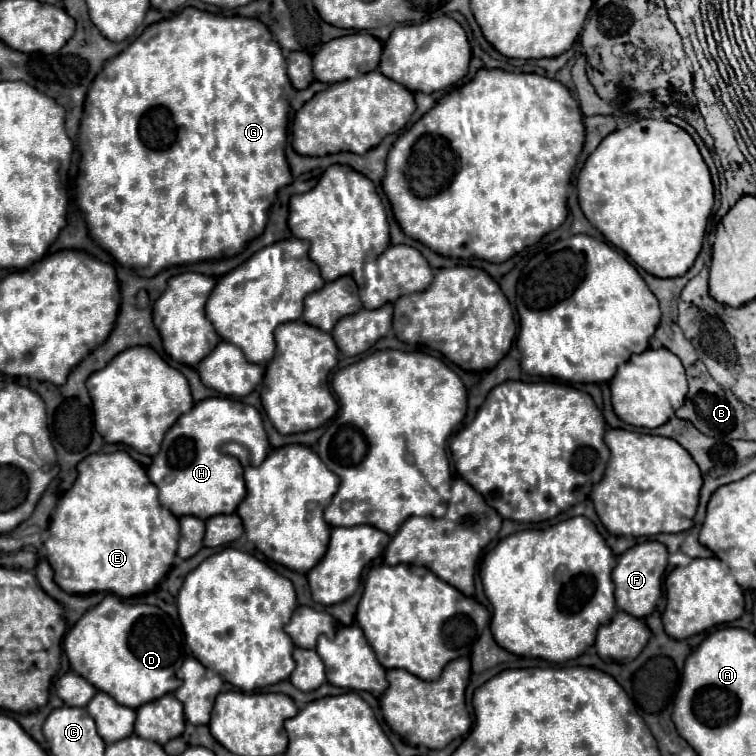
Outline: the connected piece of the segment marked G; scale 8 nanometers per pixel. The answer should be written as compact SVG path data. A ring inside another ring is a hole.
M186 8L174 18L156 22L148 26L136 42L132 42L124 52L110 58L98 78L92 82L86 102L82 122L80 122L79 151L81 162L76 185L76 202L86 216L90 236L110 252L118 264L130 268L136 276L152 278L160 270L170 266L194 264L216 258L232 258L244 250L252 240L252 230L264 230L268 208L276 198L276 192L292 182L288 162L284 156L286 130L288 130L288 108L294 88L290 86L286 74L286 60L280 46L274 42L270 30L256 18L242 16L216 16L196 8Z

